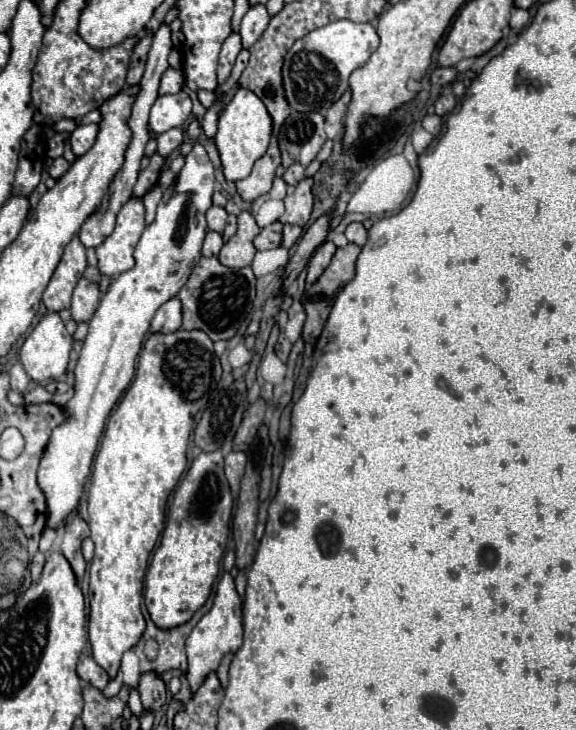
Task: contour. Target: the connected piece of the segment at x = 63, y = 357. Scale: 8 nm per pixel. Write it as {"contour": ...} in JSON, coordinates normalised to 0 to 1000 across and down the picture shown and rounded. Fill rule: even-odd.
{"contour":[[[82,429],[36,475],[36,497],[61,525],[99,519],[120,497],[127,464],[99,429]]]}

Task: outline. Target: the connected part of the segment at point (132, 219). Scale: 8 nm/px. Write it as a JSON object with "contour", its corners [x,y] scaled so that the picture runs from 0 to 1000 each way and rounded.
{"contour":[[[227,270],[203,295],[200,316],[165,341],[172,355],[172,371],[189,379],[203,379],[231,366],[231,341],[252,314],[252,284],[241,270]]]}

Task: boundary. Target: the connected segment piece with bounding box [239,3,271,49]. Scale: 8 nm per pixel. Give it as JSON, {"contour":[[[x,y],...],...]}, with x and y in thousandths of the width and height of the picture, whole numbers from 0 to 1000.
{"contour":[[[439,7],[429,18],[425,18],[425,23],[422,23],[422,29],[418,29],[418,40],[415,40],[415,45],[418,45],[418,56],[422,56],[422,64],[436,64],[450,51],[453,51],[453,45],[464,40],[464,34],[467,34],[467,18],[464,18],[464,12],[460,12],[460,7]]]}

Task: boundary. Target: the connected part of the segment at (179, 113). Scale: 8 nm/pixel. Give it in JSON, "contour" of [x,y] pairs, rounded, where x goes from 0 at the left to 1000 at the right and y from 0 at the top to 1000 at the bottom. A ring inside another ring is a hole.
{"contour":[[[321,125],[304,130],[283,130],[273,133],[273,138],[262,147],[259,174],[280,185],[300,174],[314,174],[332,155],[332,136]]]}

